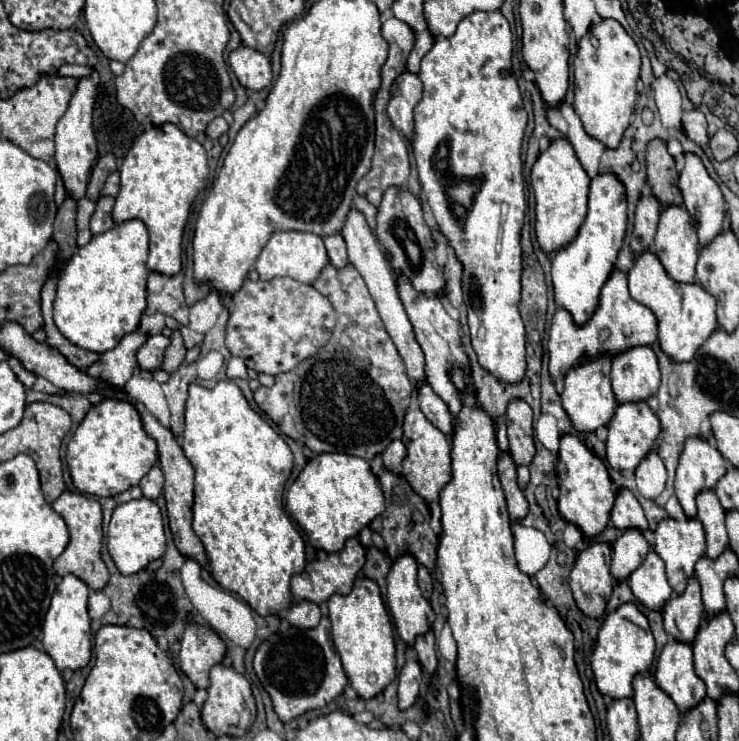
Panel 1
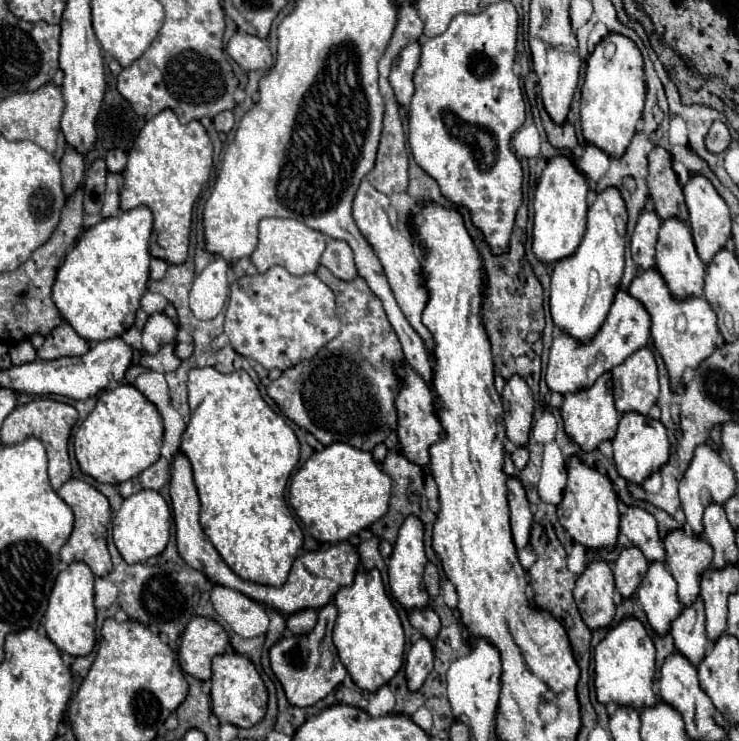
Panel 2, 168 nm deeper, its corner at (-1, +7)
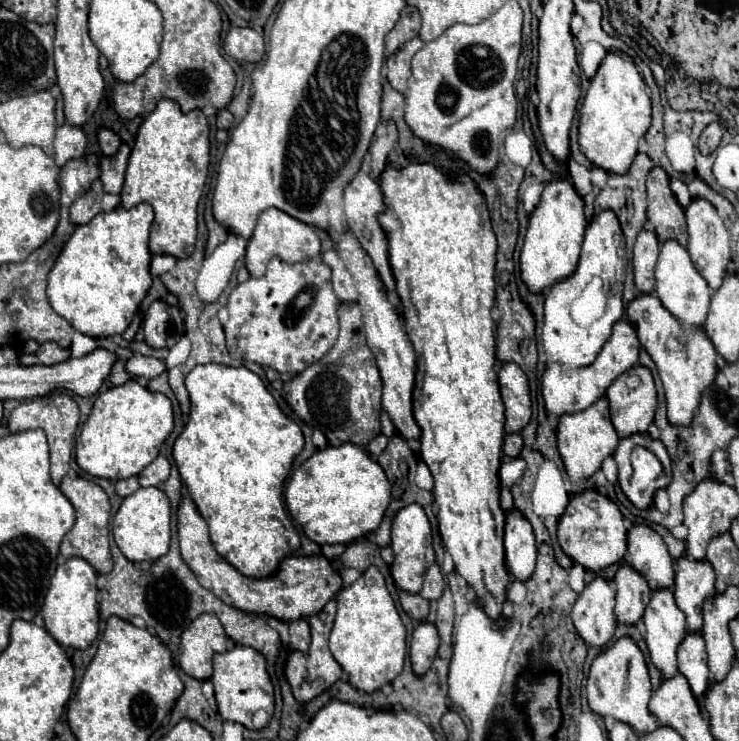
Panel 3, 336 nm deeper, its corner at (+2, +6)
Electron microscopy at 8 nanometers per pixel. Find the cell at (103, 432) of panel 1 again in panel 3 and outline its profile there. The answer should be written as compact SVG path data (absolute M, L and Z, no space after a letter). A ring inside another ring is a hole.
M128 380L126 384L114 386L96 398L76 440L76 462L84 472L96 478L122 480L138 476L158 456L160 446L172 430L174 412L170 398L148 390L136 380Z

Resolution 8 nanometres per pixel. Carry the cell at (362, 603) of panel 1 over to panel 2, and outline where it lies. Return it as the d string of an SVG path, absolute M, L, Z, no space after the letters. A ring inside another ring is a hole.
M377 569L357 573L353 585L341 587L337 591L335 605L339 615L333 629L333 643L337 647L341 663L363 691L375 693L399 671L405 653L403 627L397 609L385 593L381 573Z

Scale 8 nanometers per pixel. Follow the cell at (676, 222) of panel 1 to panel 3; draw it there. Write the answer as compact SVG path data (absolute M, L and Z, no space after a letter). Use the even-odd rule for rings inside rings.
M676 240L664 242L656 264L656 296L660 298L662 306L666 306L666 310L678 318L678 322L682 322L682 330L696 330L704 326L710 308L710 294L710 286L694 268L686 248L682 248Z

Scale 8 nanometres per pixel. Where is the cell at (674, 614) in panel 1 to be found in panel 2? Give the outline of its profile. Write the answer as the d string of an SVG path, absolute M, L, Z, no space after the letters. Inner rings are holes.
M697 597L695 603L685 605L681 615L671 621L671 637L681 655L685 655L693 665L699 665L701 657L707 651L707 633L705 633L705 605Z

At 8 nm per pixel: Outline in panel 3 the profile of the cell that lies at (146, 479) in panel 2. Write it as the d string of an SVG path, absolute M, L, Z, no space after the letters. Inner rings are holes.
M160 454L150 466L146 466L140 474L138 474L138 480L140 480L140 486L162 486L170 476L170 462Z

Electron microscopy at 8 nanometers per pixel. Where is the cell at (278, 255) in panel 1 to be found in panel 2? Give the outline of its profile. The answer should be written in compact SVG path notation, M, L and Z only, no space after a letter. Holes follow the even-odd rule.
M263 219L259 223L259 245L251 255L253 265L265 273L273 265L285 267L293 275L305 275L305 273L315 273L321 253L325 249L325 235L309 229L305 223L297 219Z

